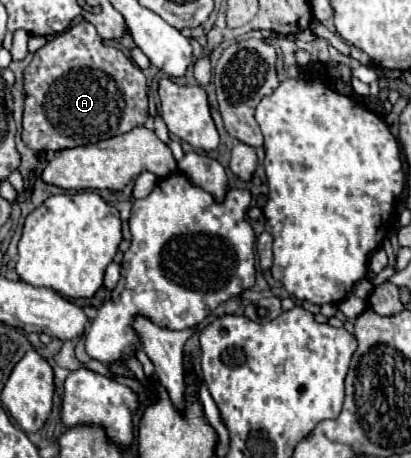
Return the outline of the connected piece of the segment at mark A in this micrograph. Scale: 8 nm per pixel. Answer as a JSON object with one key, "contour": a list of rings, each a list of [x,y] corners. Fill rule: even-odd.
{"contour":[[[82,20],[74,28],[56,34],[50,42],[46,42],[46,46],[36,50],[32,62],[24,70],[22,142],[34,152],[60,152],[124,134],[148,120],[146,90],[148,86],[142,70],[120,50],[104,44],[94,24]]]}

